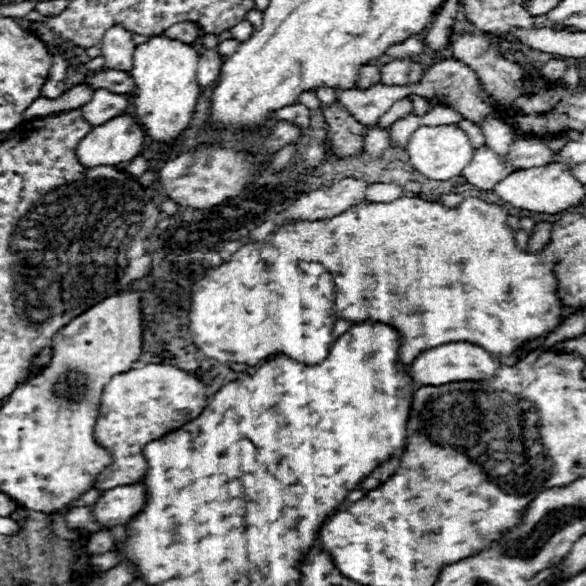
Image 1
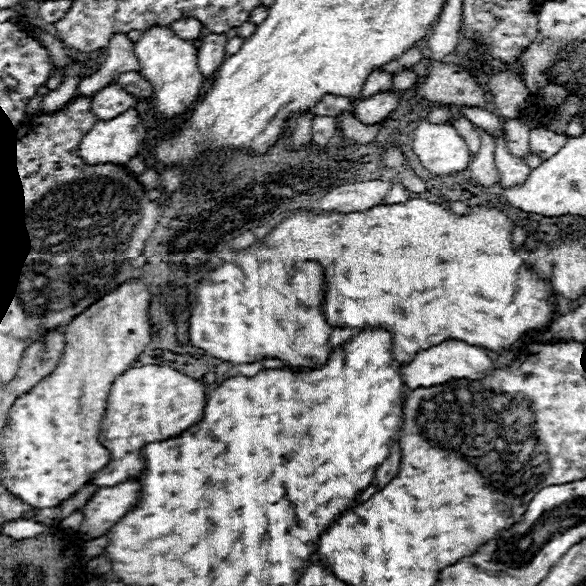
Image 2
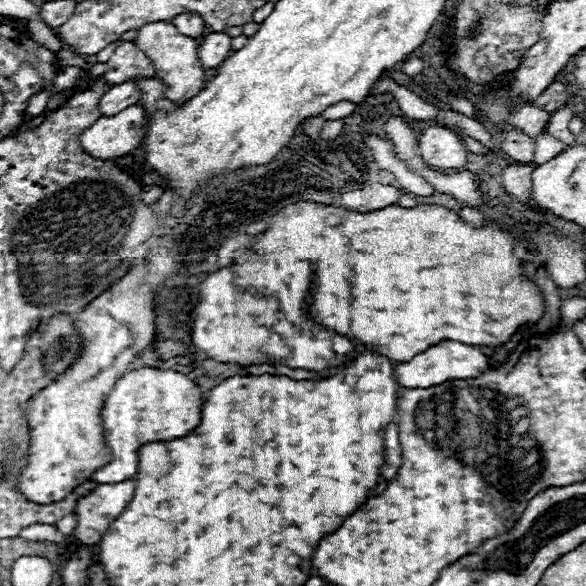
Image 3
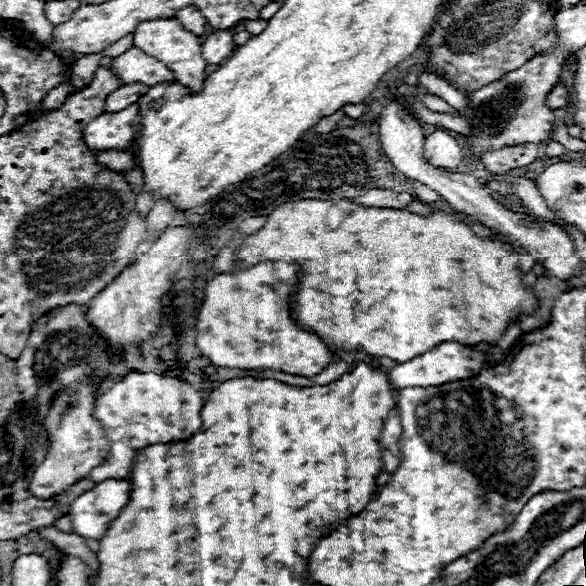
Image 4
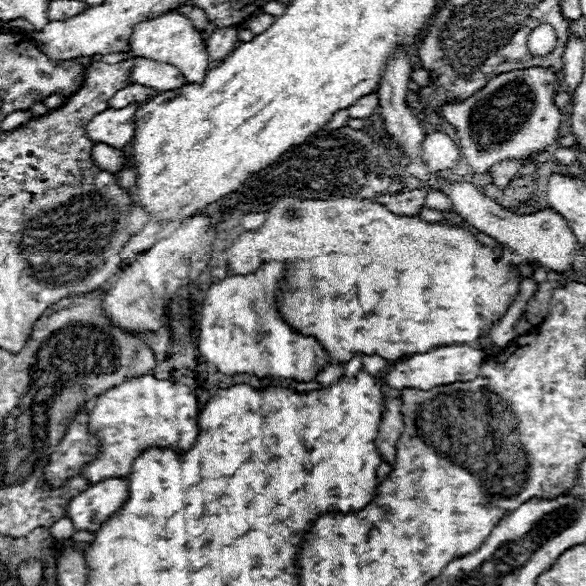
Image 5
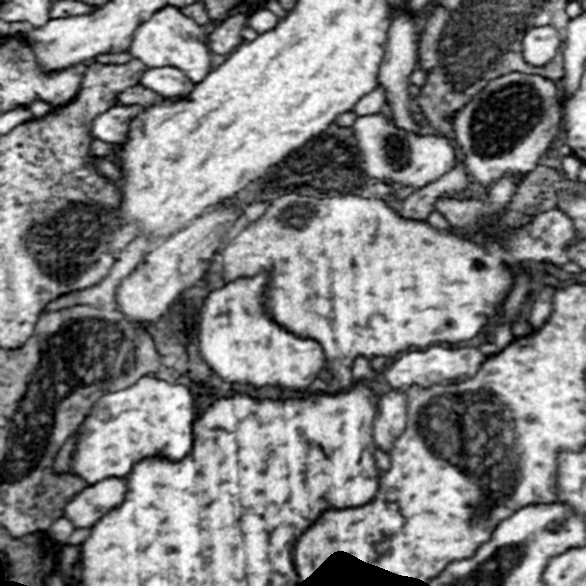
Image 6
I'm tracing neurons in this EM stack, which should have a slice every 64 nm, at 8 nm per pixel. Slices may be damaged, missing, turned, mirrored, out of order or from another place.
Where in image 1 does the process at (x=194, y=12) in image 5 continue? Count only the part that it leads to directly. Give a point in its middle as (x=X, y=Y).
(x=187, y=33)

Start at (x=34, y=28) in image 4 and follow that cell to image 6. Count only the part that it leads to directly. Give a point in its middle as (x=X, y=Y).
(x=33, y=7)

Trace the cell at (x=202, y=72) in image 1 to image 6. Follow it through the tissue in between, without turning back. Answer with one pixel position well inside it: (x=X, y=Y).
(x=227, y=38)

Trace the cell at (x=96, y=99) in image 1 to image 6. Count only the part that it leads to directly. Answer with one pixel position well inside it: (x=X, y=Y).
(x=139, y=95)

